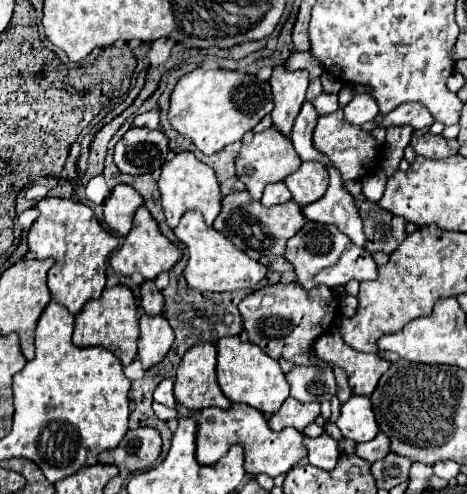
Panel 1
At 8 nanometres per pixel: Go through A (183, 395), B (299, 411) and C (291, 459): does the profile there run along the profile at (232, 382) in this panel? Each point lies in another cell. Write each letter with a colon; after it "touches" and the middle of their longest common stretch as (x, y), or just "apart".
A: touches (216, 377)
B: touches (281, 404)
C: touches (249, 406)

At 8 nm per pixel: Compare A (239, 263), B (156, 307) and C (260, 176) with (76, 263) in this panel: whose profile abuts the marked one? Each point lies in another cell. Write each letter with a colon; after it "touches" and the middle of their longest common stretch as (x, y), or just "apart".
A: apart
B: apart
C: apart

